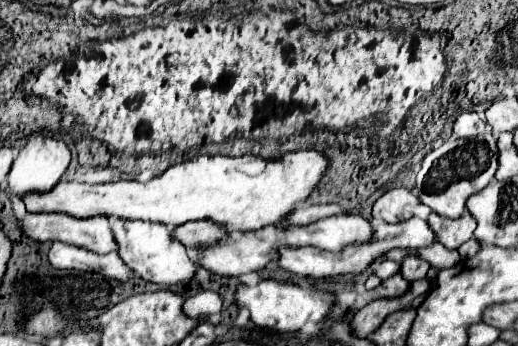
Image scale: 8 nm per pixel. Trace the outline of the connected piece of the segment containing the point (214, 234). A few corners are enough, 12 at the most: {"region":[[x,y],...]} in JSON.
{"region":[[211,219],[187,221],[171,237],[191,247],[209,247],[227,239],[223,225]]}

